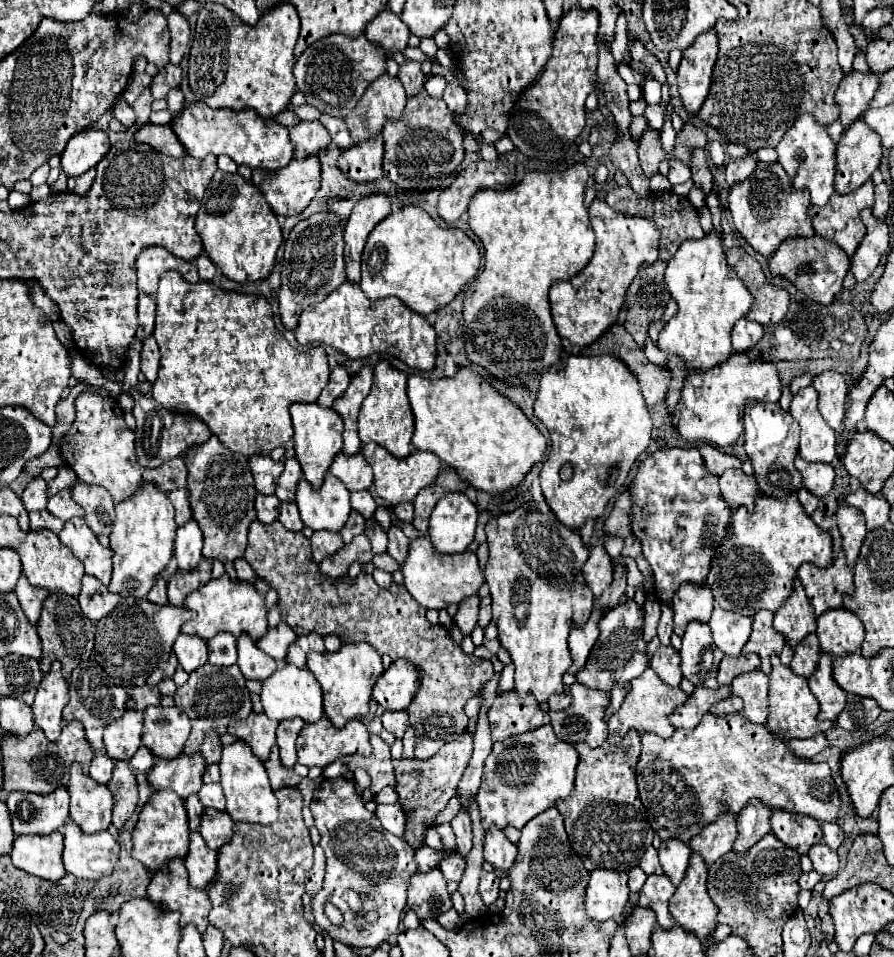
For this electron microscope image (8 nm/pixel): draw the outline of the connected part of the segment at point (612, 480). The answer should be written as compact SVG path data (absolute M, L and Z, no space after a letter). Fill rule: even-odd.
M565 356L559 364L551 366L541 378L535 400L535 416L551 434L551 452L543 462L539 476L543 496L561 524L571 530L579 530L587 520L601 518L609 500L627 484L631 466L649 448L653 420L643 404L643 396L639 396L635 376L631 376L631 372L627 372L627 368L623 368L623 364L619 364L613 356ZM565 462L573 466L573 476L567 482L559 478L559 470Z

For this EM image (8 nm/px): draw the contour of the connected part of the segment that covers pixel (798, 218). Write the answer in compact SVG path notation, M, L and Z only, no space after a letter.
M757 162L755 172L743 184L735 184L735 188L729 190L727 202L739 234L765 258L771 258L777 246L787 238L805 238L815 234L813 220L807 216L807 192L795 192L791 180L787 180L787 174L777 162Z

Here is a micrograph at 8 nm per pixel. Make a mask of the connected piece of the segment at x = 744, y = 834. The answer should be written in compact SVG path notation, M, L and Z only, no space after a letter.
M749 800L737 814L737 840L733 844L733 852L747 852L765 834L769 834L769 816L771 812L767 812L759 800Z

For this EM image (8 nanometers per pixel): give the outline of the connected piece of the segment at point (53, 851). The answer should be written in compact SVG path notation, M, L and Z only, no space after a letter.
M51 832L47 836L17 836L11 862L15 868L25 870L37 878L51 882L61 880L67 870L63 866L63 834Z

